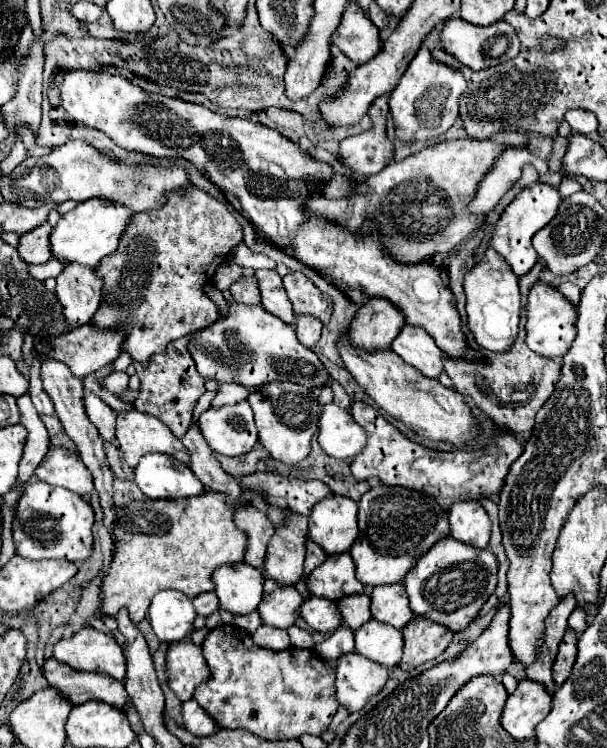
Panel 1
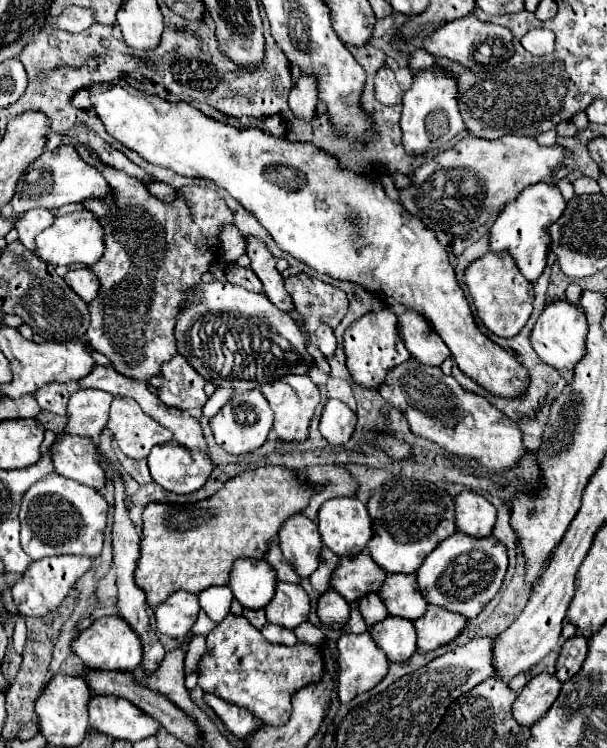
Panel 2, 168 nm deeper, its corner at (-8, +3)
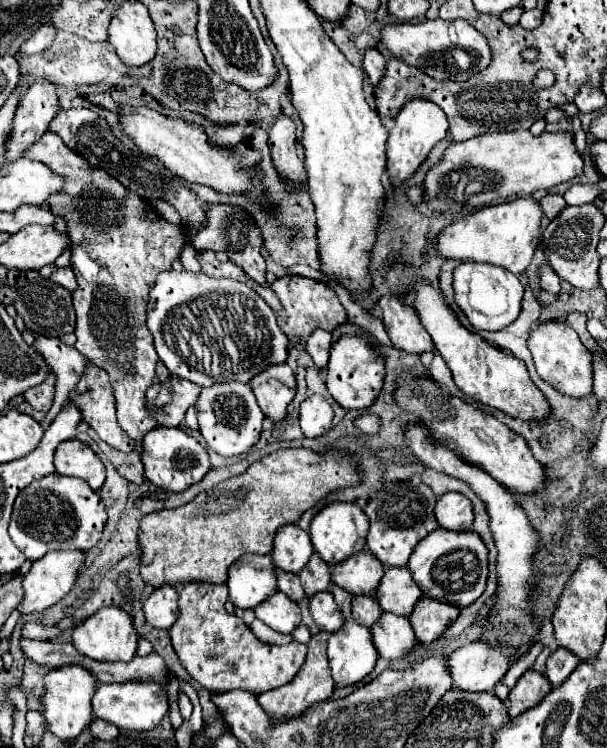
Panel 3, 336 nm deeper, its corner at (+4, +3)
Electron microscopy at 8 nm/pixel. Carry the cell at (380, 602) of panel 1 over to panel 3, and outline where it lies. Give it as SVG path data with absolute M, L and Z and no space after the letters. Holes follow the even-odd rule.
M408 566L402 568L386 568L384 578L374 592L378 604L384 612L410 616L414 610L414 604L420 600L422 590L416 586Z

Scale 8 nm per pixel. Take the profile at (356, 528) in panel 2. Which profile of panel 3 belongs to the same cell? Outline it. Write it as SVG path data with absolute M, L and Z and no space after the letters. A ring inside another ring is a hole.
M334 502L324 506L312 520L310 524L310 538L312 538L312 546L316 550L316 554L320 554L320 558L324 558L324 562L328 562L328 566L340 564L344 562L348 556L358 554L366 548L366 534L368 534L368 526L370 520L364 514L362 508L358 508L356 504L348 504L348 502Z

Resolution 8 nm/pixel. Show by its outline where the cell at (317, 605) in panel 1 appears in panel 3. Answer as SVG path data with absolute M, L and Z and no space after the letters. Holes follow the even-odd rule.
M318 592L310 598L310 612L320 630L336 632L344 624L342 610L336 606L330 592Z

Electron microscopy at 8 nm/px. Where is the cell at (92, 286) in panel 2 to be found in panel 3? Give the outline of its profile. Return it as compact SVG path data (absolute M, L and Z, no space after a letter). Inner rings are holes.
M66 266L66 268L58 268L52 276L50 276L50 280L52 282L56 282L56 284L60 284L60 286L64 286L66 290L76 290L76 276L74 276L74 272L72 272L72 268L70 266Z

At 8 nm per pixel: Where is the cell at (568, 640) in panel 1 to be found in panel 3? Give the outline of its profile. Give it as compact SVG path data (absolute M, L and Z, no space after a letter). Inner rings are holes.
M558 648L556 652L552 652L552 656L548 658L546 664L546 676L552 682L552 686L560 686L572 672L574 668L580 664L580 660L574 658L572 652Z

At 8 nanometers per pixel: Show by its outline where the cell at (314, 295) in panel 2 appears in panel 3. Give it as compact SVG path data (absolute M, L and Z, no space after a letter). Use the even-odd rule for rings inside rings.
M290 274L290 276L278 278L270 288L276 292L276 296L278 296L280 304L282 304L282 312L276 314L278 326L286 334L290 346L294 346L298 350L304 348L308 336L314 330L322 328L322 330L334 332L338 326L348 322L346 308L340 304L336 292L332 288L328 288L320 280L312 280L312 278L304 278L304 276L298 276L298 274Z

